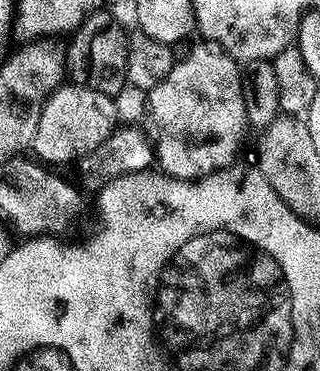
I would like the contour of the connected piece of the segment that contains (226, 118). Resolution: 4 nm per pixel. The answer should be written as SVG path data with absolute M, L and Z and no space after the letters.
M199 42L172 65L170 74L146 93L146 135L152 144L155 163L165 176L179 180L200 180L233 163L236 151L249 131L246 106L242 102L242 68L227 56L220 44Z

